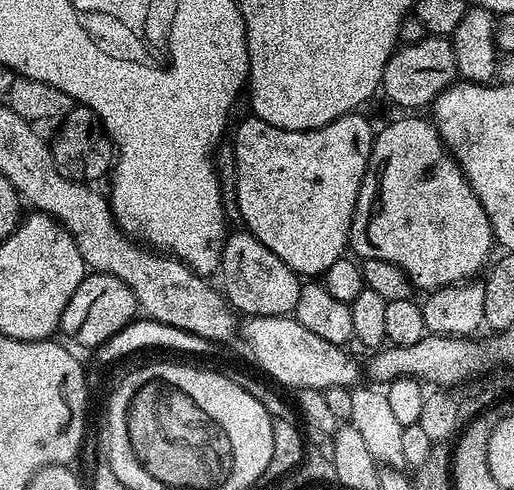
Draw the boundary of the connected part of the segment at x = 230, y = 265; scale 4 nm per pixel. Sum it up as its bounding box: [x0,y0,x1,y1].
[219,230,302,318]

